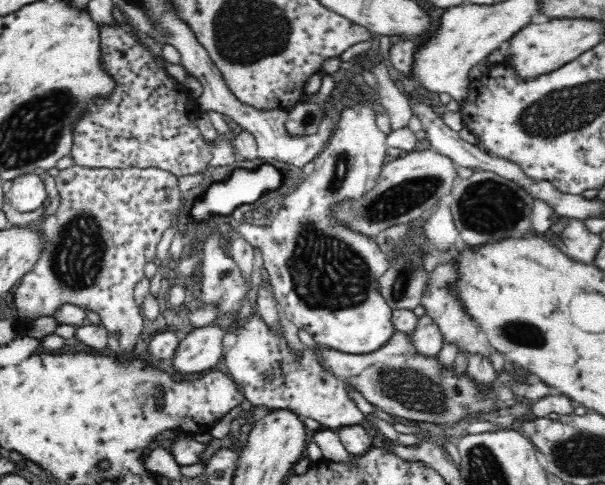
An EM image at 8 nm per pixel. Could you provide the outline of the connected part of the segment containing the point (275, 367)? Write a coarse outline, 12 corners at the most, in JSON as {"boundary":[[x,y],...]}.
{"boundary":[[261,316],[225,355],[246,405],[329,430],[363,424],[343,380],[296,361]]}

